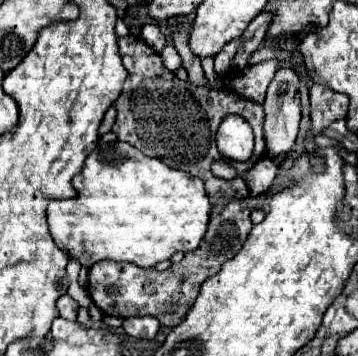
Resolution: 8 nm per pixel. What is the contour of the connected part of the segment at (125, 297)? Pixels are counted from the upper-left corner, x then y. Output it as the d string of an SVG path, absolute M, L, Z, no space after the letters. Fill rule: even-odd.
M234 198L228 204L216 206L212 210L212 218L208 222L208 234L204 234L204 242L200 242L200 246L192 254L186 254L178 264L172 264L164 272L158 272L154 268L144 270L138 268L136 264L112 262L112 260L94 264L88 274L90 298L108 316L118 316L118 318L154 316L160 324L174 328L184 320L186 312L194 304L196 296L200 294L202 282L206 282L208 276L218 274L220 266L226 260L232 260L240 252L250 230L252 230L250 210L244 210L242 198Z

